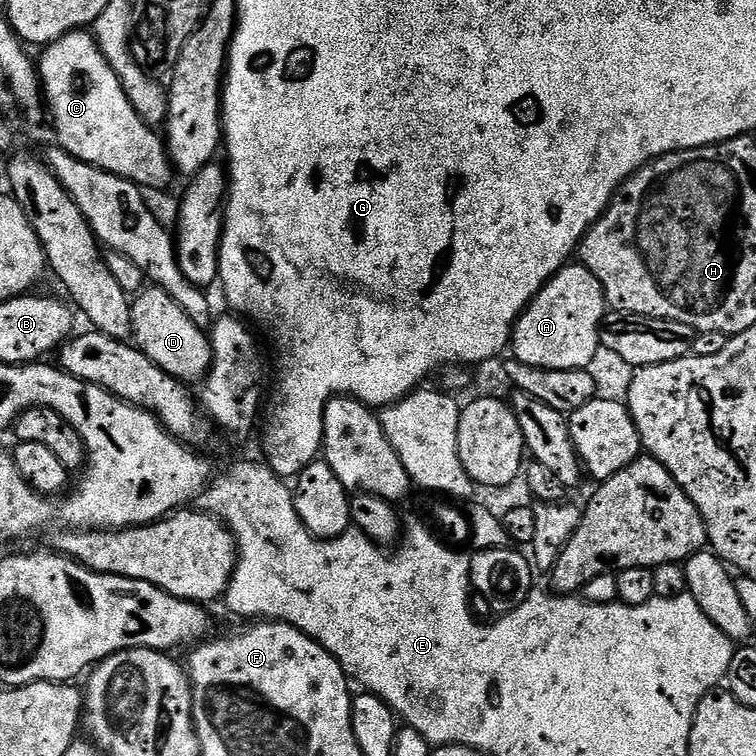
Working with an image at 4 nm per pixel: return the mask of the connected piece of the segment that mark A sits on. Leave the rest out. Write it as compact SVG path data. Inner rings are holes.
M569 263L544 283L539 294L529 301L527 308L515 320L510 335L511 355L526 366L538 366L546 370L588 368L600 348L600 324L605 315L604 291L598 278L594 278L594 274L590 274L583 264Z

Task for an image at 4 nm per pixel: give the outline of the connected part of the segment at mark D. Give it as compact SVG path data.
M148 286L135 293L131 301L132 308L132 336L134 337L135 347L150 358L168 376L175 376L181 382L199 381L207 376L208 369L212 366L212 345L205 329L199 328L190 320L180 305L176 304L173 298L166 294L165 290L157 287Z

